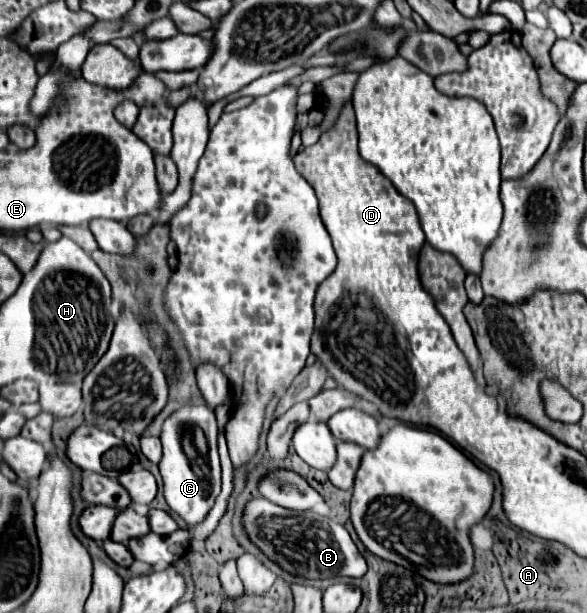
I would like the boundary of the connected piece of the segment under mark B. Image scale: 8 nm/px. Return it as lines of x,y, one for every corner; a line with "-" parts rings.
252,498
244,506
242,526
250,542
260,548
268,560
276,562
284,572
306,580
326,578
362,578
366,574
366,560
352,542
348,530
334,520
314,512
284,510
264,498

